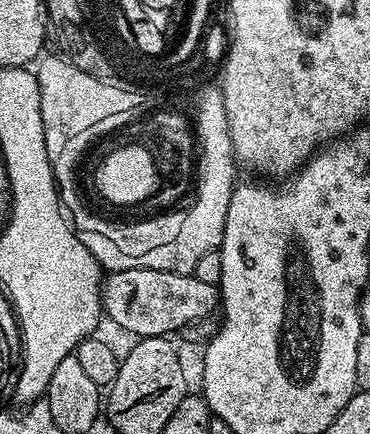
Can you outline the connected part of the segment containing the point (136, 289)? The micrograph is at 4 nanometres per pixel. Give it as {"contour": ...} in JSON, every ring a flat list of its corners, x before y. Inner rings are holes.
{"contour":[[137,266,121,268,104,277,101,285,101,307,104,315,131,330,138,338,164,336,178,333,187,322,195,322,205,315,214,315,219,308,219,288,216,283,208,284,197,274,184,276,163,270,160,266]]}

